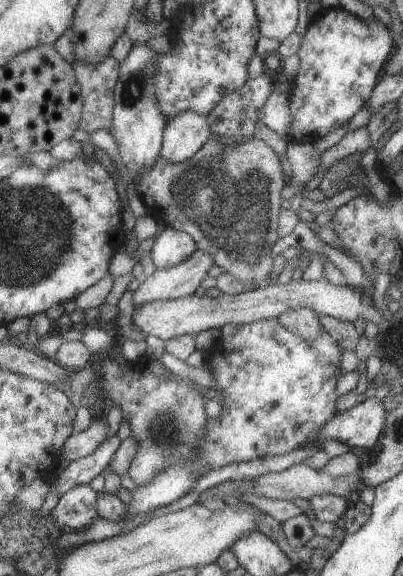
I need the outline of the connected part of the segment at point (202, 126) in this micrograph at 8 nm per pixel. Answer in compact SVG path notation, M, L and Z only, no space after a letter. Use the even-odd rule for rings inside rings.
M194 111L176 113L165 123L159 156L166 163L180 163L192 157L211 136L206 116Z

